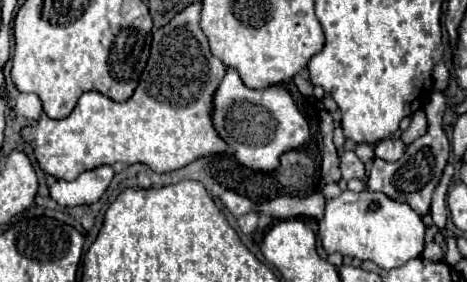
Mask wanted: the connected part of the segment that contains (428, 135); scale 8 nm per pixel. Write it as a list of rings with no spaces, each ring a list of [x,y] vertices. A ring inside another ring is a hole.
[[[433,92],[431,100],[425,106],[425,114],[427,114],[427,132],[413,140],[411,146],[407,146],[405,154],[401,160],[397,162],[387,162],[381,158],[375,158],[371,172],[369,172],[369,180],[365,190],[369,192],[383,192],[387,194],[387,198],[395,200],[395,202],[407,202],[411,206],[411,210],[415,210],[419,216],[429,214],[431,210],[431,196],[435,192],[435,188],[441,182],[443,176],[443,168],[447,164],[449,158],[449,150],[451,144],[441,128],[441,118],[445,112],[445,96],[441,92]]]

